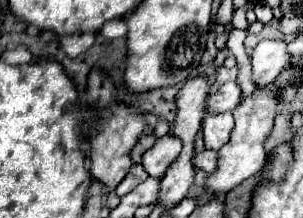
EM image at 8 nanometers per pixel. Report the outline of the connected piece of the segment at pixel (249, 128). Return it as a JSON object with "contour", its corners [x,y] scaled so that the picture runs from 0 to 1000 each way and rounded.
{"contour":[[[884,394],[884,404],[851,404],[825,450],[805,450],[779,486],[779,505],[766,505],[779,587],[766,606],[759,651],[719,688],[719,761],[713,761],[713,789],[700,789],[673,844],[680,881],[752,890],[766,862],[799,844],[812,817],[825,817],[865,780],[865,761],[878,743],[871,642],[904,578],[904,532],[917,514],[917,486],[924,486],[924,468],[911,459],[911,422],[891,413],[891,394]]]}

